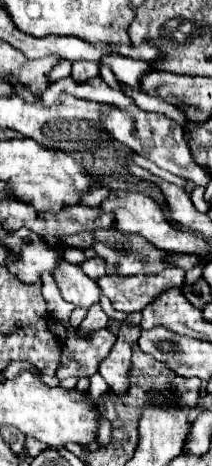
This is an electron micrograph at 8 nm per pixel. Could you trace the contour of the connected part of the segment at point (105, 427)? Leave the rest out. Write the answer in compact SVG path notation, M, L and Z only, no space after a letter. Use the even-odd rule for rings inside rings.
M100 415L100 421L99 421L99 430L97 435L97 442L101 446L106 446L111 441L111 423L106 420L102 415Z

